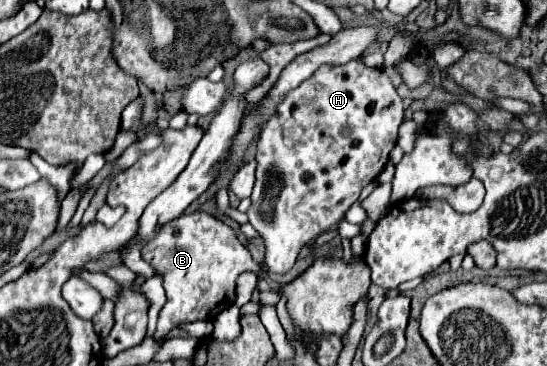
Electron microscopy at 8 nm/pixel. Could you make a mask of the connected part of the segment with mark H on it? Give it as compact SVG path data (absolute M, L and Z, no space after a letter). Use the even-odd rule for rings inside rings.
M354 59L354 61L350 61L350 63L346 63L346 65L338 65L338 67L328 67L328 65L324 65L324 67L318 69L308 81L304 81L300 87L296 87L294 91L290 91L290 93L286 95L284 103L280 103L276 115L270 117L270 121L264 125L264 129L262 129L262 133L260 133L260 137L258 137L258 143L256 143L256 145L258 145L258 153L256 153L256 161L258 161L256 185L254 185L254 191L252 191L252 207L248 209L248 217L250 217L252 227L254 227L254 229L262 235L262 239L264 239L264 245L266 245L266 265L268 265L268 271L270 271L270 273L282 275L282 273L290 271L292 265L294 265L294 261L296 261L296 257L298 257L298 253L300 253L300 249L302 249L308 241L312 241L312 239L316 239L318 235L326 233L330 227L336 227L336 225L344 219L344 215L346 215L346 211L350 209L350 205L352 205L354 201L358 201L360 191L362 191L370 181L374 181L374 179L380 175L380 171L384 169L384 165L386 165L386 161L388 161L388 155L390 155L392 147L396 145L398 127L402 125L402 121L404 121L402 97L396 93L396 89L394 89L394 85L392 85L390 77L388 77L382 69L366 67L362 59ZM298 125L304 129L304 133L302 133L300 141L296 139L296 141L292 143L290 131L292 131L292 129L298 129Z

